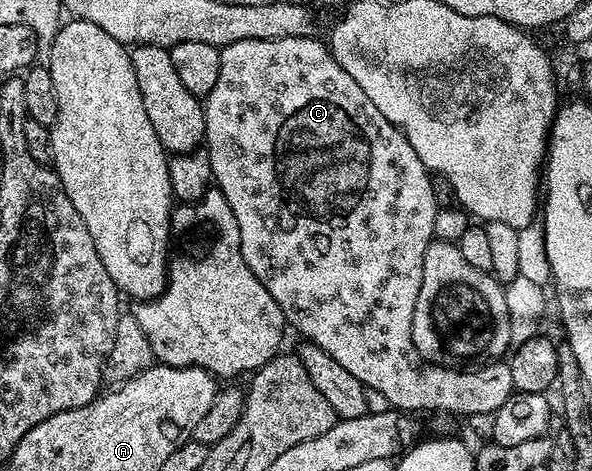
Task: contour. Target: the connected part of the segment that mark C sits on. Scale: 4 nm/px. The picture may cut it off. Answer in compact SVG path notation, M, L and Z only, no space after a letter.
M316 36L288 37L287 39L239 39L239 43L231 43L224 46L221 49L219 79L215 79L215 87L211 87L211 91L203 98L205 107L205 139L203 145L209 154L209 166L213 172L216 188L220 189L222 195L227 199L227 203L235 215L235 223L239 223L239 239L241 240L243 259L247 263L247 267L251 267L255 279L259 279L259 283L263 283L263 287L267 287L267 291L271 291L271 299L275 299L275 303L279 303L279 311L283 311L286 322L292 328L294 325L302 333L300 336L304 340L315 343L324 353L331 355L331 359L335 359L335 363L339 363L345 370L351 371L351 375L355 375L355 379L359 379L359 383L363 383L366 389L374 389L383 394L389 406L394 410L404 411L409 415L421 413L424 409L439 409L443 413L458 413L461 417L477 417L480 413L492 415L497 412L499 407L503 407L503 403L507 403L507 399L515 391L508 360L498 359L476 367L433 365L430 361L425 361L421 358L413 342L413 312L415 311L415 299L419 295L419 287L423 283L423 255L427 251L429 242L434 240L435 215L439 208L437 197L433 194L434 178L419 159L419 155L415 155L415 147L411 147L411 143L407 143L407 139L400 129L385 118L383 111L379 111L379 107L375 107L375 103L371 103L371 99L367 99L367 95L363 95L363 87L359 87L359 83L355 83L355 79L351 79L351 75L347 75L347 71L343 71L343 67L339 67L339 63L335 63L335 59L332 53L329 52L328 46L322 40L321 42L317 40Z

